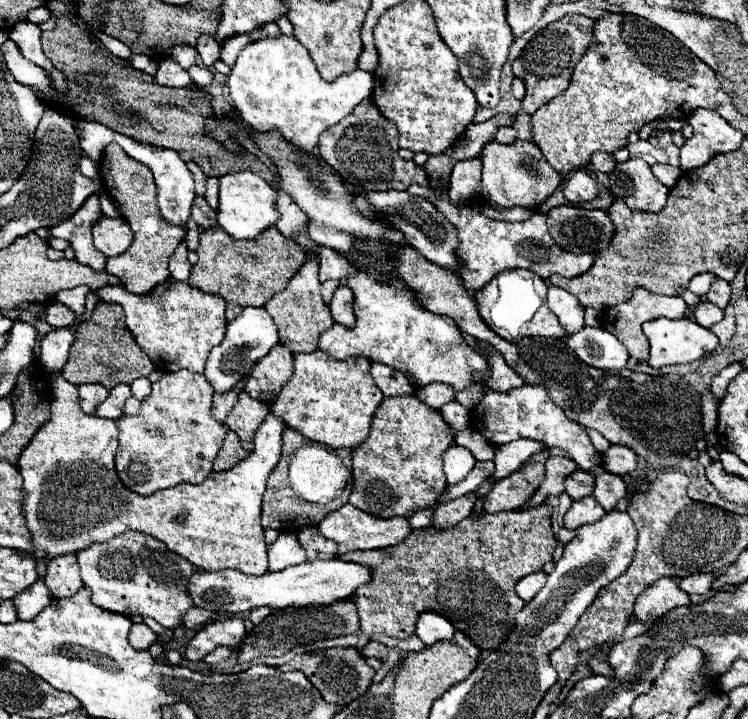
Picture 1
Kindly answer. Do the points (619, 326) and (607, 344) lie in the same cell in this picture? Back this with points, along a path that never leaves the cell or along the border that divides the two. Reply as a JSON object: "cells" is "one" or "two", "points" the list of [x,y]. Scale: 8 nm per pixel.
{"cells":"two","points":[[598,324],[602,324],[605,329],[608,329],[626,346],[629,357]]}

